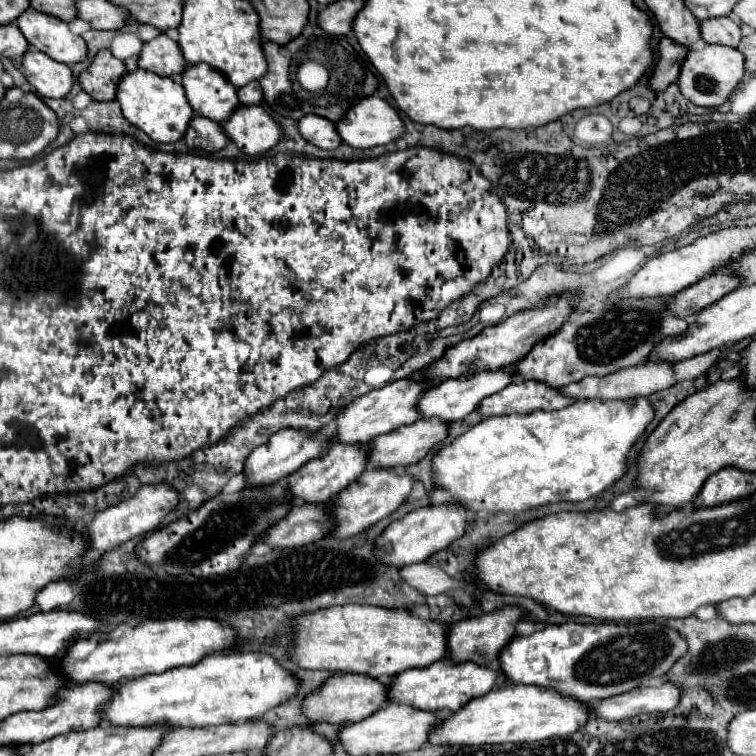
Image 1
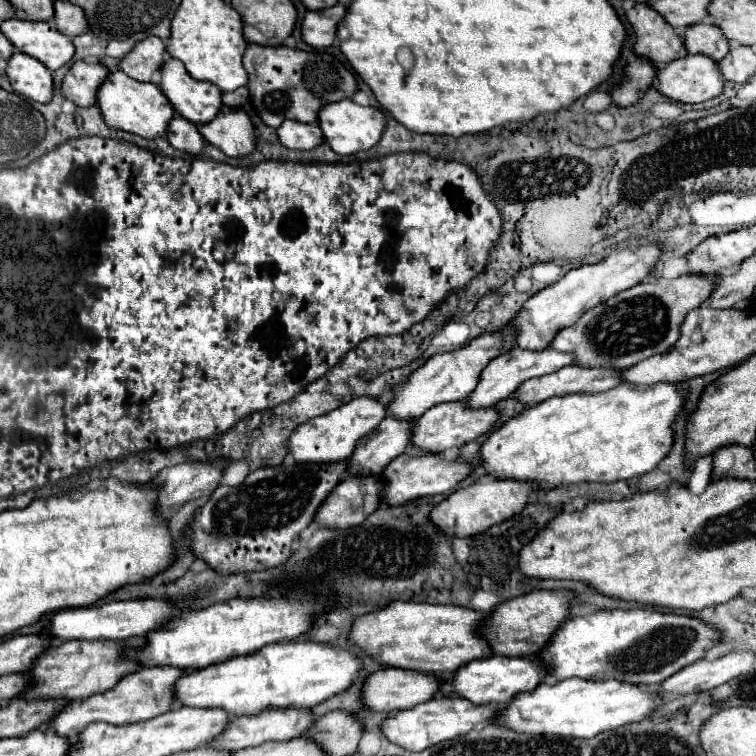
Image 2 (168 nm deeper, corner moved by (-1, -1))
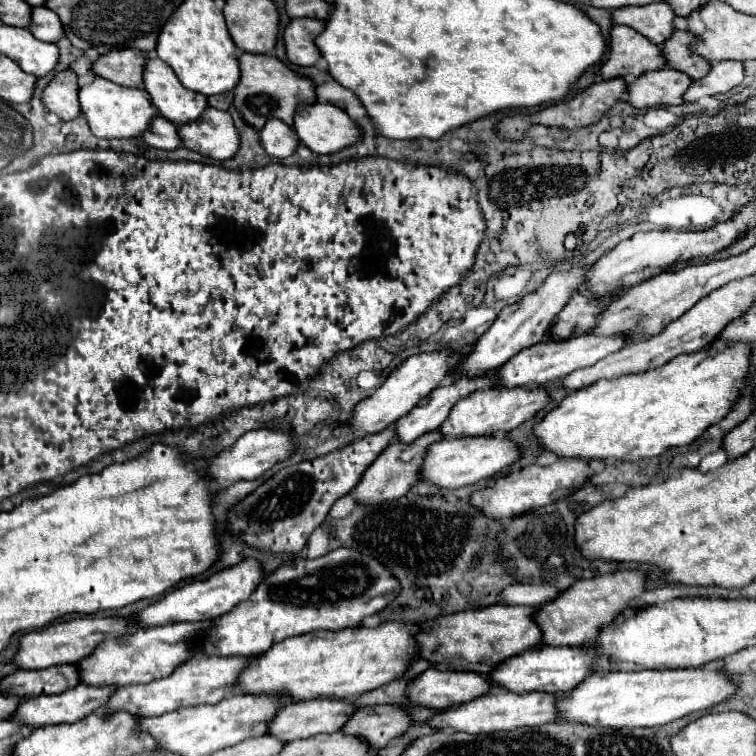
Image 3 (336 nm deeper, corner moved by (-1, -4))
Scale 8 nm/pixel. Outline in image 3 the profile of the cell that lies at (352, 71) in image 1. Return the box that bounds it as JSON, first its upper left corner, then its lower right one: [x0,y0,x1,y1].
[234,53,316,129]

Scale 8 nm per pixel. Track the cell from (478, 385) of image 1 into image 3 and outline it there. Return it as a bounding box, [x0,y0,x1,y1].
[494,332,626,389]

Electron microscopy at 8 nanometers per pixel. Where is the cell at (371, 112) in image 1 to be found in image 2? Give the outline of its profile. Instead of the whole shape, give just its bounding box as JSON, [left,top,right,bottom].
[318,100,386,156]

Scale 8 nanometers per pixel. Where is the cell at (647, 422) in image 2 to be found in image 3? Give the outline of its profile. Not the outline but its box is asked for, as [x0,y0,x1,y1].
[532,343,748,463]

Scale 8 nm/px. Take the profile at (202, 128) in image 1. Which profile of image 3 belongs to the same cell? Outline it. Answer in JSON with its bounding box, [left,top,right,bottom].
[144,117,182,151]

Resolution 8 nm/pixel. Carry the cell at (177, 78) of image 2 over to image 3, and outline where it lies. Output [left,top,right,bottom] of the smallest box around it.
[144,57,208,127]

